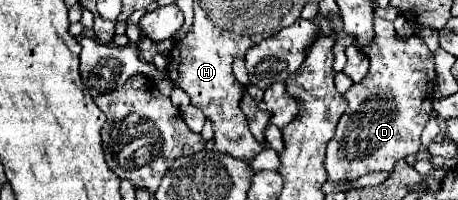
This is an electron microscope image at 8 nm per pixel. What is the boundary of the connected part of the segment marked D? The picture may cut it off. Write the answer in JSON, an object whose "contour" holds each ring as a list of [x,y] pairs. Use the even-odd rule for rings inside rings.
{"contour":[[[376,17],[374,31],[376,41],[366,49],[370,71],[344,93],[348,109],[326,149],[326,173],[332,183],[354,181],[370,173],[392,173],[394,163],[418,153],[420,133],[430,121],[436,79],[434,53],[418,35],[400,39],[392,21]]]}

